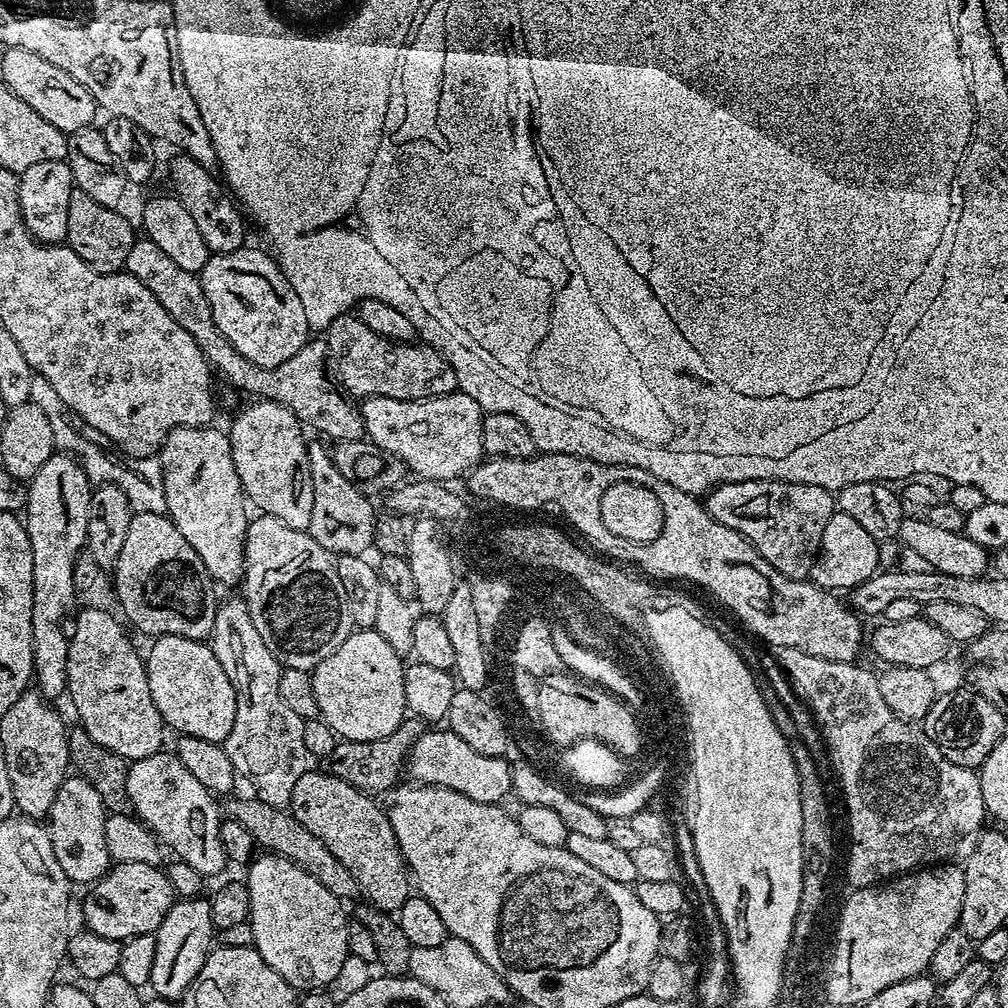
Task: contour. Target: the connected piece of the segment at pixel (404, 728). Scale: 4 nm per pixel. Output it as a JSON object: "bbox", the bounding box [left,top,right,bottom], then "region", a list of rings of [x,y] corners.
{"bbox":[326,718,426,798],"region":[[[408,718],[397,732],[381,740],[367,740],[366,742],[340,740],[330,760],[332,765],[327,765],[326,770],[334,778],[342,778],[342,782],[350,782],[354,790],[362,790],[367,796],[373,798],[380,798],[380,795],[383,797],[401,783],[400,772],[402,776],[414,742],[418,742],[418,738],[424,731],[426,731],[425,721]]]}

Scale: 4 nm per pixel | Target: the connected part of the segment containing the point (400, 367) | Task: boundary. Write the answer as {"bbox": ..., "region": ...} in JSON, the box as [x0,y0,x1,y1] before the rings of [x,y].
{"bbox":[326,314,457,400],"region":[[[349,314],[338,317],[326,329],[326,339],[329,365],[336,379],[340,381],[341,388],[353,398],[377,396],[399,400],[429,400],[457,391],[454,366],[446,362],[439,348],[433,348],[431,344],[423,342],[396,344],[392,340],[382,338],[382,334],[374,334],[374,330],[370,330],[370,326],[366,326],[366,322],[362,322],[359,315]]]}

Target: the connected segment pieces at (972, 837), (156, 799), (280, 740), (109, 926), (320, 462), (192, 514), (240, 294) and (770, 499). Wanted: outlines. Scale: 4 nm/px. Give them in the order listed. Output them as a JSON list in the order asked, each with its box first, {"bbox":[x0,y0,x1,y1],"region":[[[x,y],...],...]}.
[{"bbox":[774,648,986,889],"region":[[[793,648],[775,649],[774,655],[781,670],[787,676],[791,688],[812,713],[815,727],[820,727],[820,736],[824,739],[829,754],[832,755],[832,764],[836,767],[837,774],[840,775],[840,788],[844,791],[844,804],[848,807],[848,880],[852,883],[851,887],[853,889],[871,888],[873,884],[895,878],[903,873],[919,869],[921,866],[935,866],[967,860],[985,827],[984,820],[986,821],[986,809],[979,775],[971,768],[954,766],[954,762],[950,762],[940,753],[938,746],[934,746],[934,742],[930,742],[923,727],[912,722],[896,722],[893,728],[888,728],[894,723],[894,717],[890,706],[886,706],[886,701],[882,699],[882,690],[878,690],[877,673],[863,668],[860,662],[834,662],[826,658],[818,658],[814,654],[802,654],[802,650]]]},{"bbox":[126,750,229,878],"region":[[[161,750],[153,756],[131,761],[126,790],[130,793],[136,819],[144,821],[155,832],[165,849],[172,848],[171,855],[175,859],[186,862],[186,866],[194,866],[205,878],[211,878],[229,863],[220,837],[222,812],[212,801],[215,800],[213,793],[208,792],[171,751]]]},{"bbox":[210,595,310,809],"region":[[[239,595],[232,596],[229,600],[219,601],[210,637],[210,647],[218,658],[218,662],[222,662],[222,670],[226,670],[226,678],[230,678],[236,691],[234,726],[223,742],[226,754],[234,766],[237,777],[248,776],[249,782],[252,783],[253,790],[251,791],[256,798],[269,803],[270,806],[287,809],[292,802],[294,785],[297,784],[298,778],[302,778],[302,774],[310,768],[308,764],[310,757],[306,745],[302,742],[304,720],[298,718],[298,714],[292,713],[283,704],[282,697],[278,694],[278,678],[282,665],[274,658],[266,642],[262,642],[262,634],[258,634],[248,613],[246,602]]]},{"bbox":[83,862,174,942],"region":[[[146,862],[113,863],[106,875],[93,883],[87,891],[83,927],[89,932],[100,934],[102,938],[121,942],[136,936],[155,934],[174,903],[167,871]]]},{"bbox":[307,442,378,556],"region":[[[315,442],[308,445],[308,461],[310,462],[310,478],[314,486],[314,510],[310,514],[310,526],[307,531],[322,546],[342,556],[359,556],[373,547],[372,539],[378,519],[378,512],[372,509],[373,501],[359,492],[354,482],[348,481],[338,470],[331,451]]]},{"bbox":[158,426,250,585],"region":[[[216,426],[203,428],[176,428],[164,439],[158,459],[166,486],[167,515],[178,526],[182,538],[194,546],[194,554],[202,558],[206,570],[217,585],[241,583],[244,574],[244,542],[248,538],[250,512],[244,509],[246,497],[240,487],[238,470],[234,470],[232,443],[227,431],[219,432]]]},{"bbox":[198,246,310,368],"region":[[[245,246],[230,254],[209,255],[206,266],[198,273],[202,282],[202,290],[206,294],[206,302],[210,302],[210,314],[214,314],[214,326],[250,362],[263,368],[282,366],[286,358],[294,358],[298,350],[310,339],[310,329],[306,322],[306,314],[302,310],[302,302],[298,294],[294,294],[294,286],[282,274],[279,264],[267,251]]]},{"bbox":[706,480,834,580],"region":[[[751,480],[750,482],[734,482],[720,484],[706,496],[708,513],[722,526],[745,536],[758,550],[758,554],[782,574],[787,580],[808,580],[816,551],[822,542],[822,530],[826,530],[826,522],[830,522],[834,511],[834,496],[829,489],[809,484],[795,484],[789,480]]]}]

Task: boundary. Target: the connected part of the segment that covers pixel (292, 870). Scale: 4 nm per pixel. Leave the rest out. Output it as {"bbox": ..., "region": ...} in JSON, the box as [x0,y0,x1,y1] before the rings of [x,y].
{"bbox":[247,854,349,993],"region":[[[260,854],[247,865],[248,893],[250,894],[250,923],[254,930],[253,945],[258,954],[286,983],[295,988],[297,993],[314,992],[327,989],[334,982],[342,962],[348,957],[348,925],[349,917],[344,917],[345,905],[322,882],[310,878],[306,870],[294,866],[281,856]]]}

